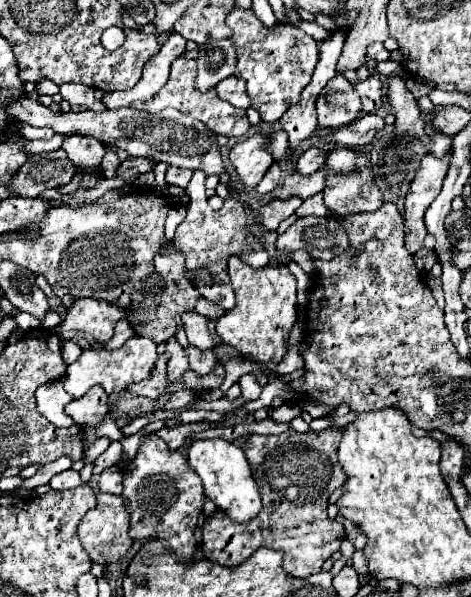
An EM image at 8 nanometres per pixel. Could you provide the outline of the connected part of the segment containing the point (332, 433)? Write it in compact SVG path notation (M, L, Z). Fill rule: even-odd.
M289 428L275 436L247 436L243 450L261 490L263 510L247 524L233 522L223 510L209 516L203 526L201 544L205 558L221 566L239 566L257 548L265 546L285 554L285 572L291 578L309 578L321 572L323 562L339 550L345 538L343 524L327 516L329 496L347 480L337 460L341 436L341 428L325 428L321 432L309 430L305 434Z

